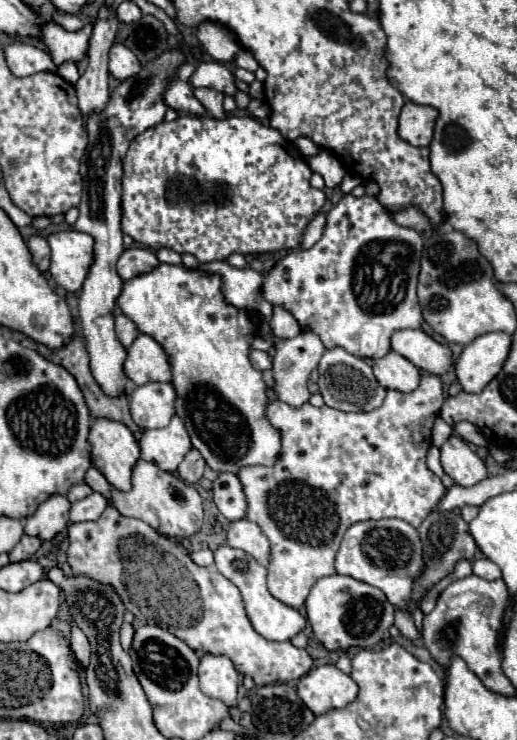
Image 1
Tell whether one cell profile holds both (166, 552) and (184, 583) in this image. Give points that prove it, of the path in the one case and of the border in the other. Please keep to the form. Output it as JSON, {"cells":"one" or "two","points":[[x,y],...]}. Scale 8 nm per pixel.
{"cells":"one","points":[[177,569]]}

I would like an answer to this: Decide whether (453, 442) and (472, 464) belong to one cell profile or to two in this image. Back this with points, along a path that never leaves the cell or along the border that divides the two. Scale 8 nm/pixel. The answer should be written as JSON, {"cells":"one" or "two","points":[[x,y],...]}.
{"cells":"one","points":[[471,460]]}

